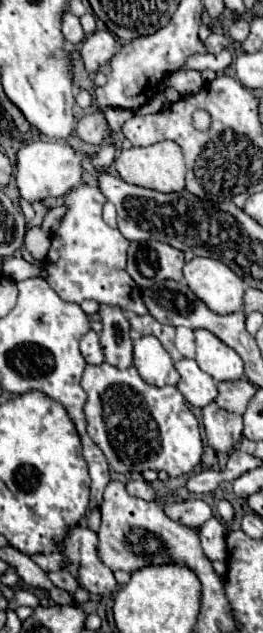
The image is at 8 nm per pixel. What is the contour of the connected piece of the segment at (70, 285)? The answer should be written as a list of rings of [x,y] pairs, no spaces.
[[[81,184],[65,194],[63,204],[67,206],[67,212],[61,218],[59,228],[51,234],[51,250],[45,262],[45,268],[49,270],[49,286],[53,286],[65,302],[81,304],[83,300],[95,300],[99,304],[119,306],[125,312],[147,314],[141,288],[125,272],[129,240],[123,238],[119,230],[109,228],[101,218],[105,204],[101,190],[97,186]]]

